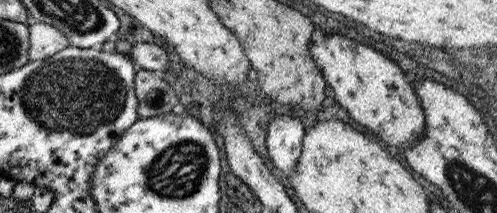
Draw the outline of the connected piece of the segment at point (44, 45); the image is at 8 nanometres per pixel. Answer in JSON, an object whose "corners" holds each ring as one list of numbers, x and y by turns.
{"corners":[[36,21,28,27,28,32,28,62,46,59,68,47,64,33,44,22]]}

